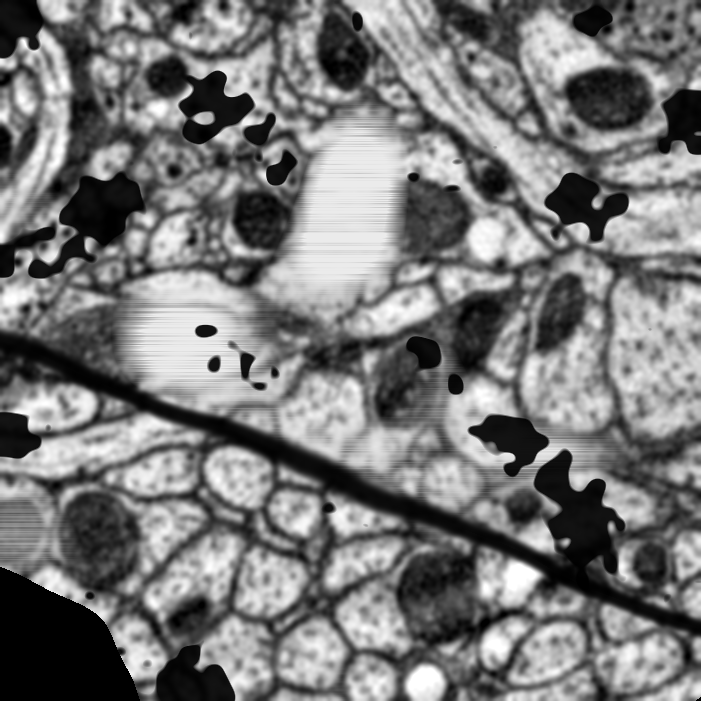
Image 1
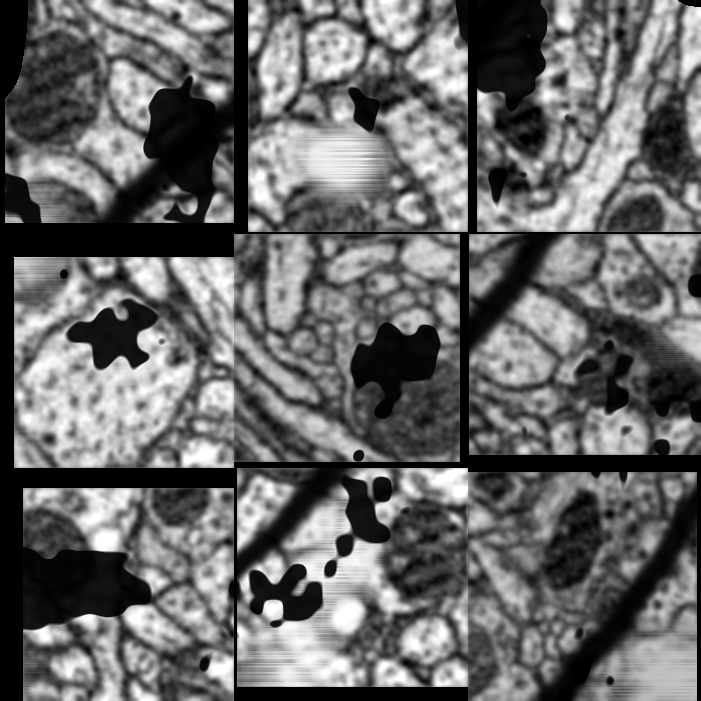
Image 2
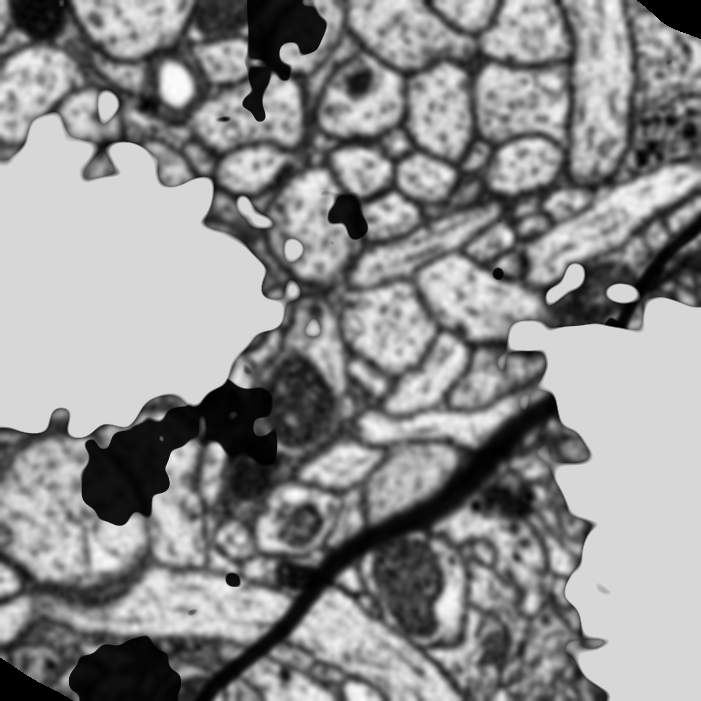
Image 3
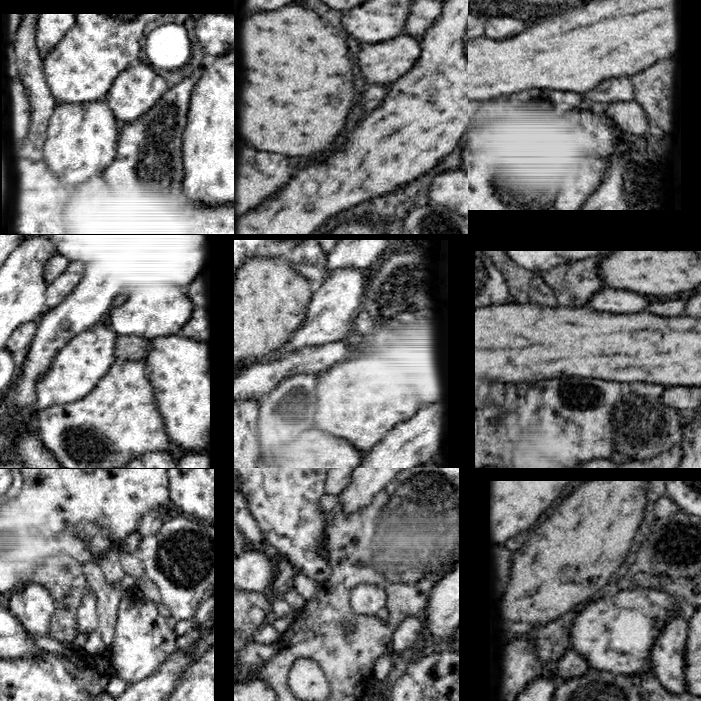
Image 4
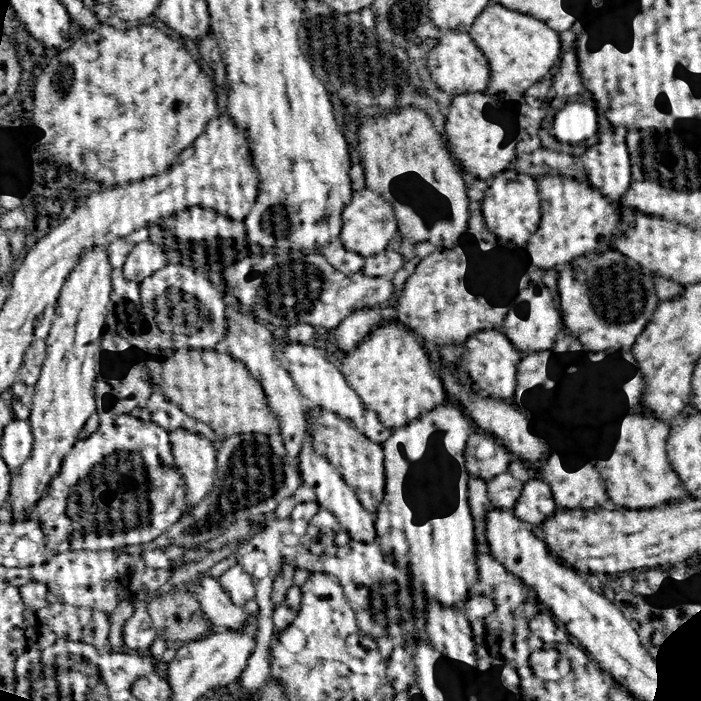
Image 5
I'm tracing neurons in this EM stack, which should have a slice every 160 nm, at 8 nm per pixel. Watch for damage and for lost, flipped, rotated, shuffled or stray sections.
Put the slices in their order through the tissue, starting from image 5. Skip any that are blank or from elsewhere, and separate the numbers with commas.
5, 3, 4, 1, 2

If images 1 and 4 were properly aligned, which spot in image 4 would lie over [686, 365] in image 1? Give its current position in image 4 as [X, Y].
[311, 89]

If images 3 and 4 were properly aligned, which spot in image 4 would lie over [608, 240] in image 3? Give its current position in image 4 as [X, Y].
[440, 581]

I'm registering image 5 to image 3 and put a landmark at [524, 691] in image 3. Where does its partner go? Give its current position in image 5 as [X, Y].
[38, 608]

